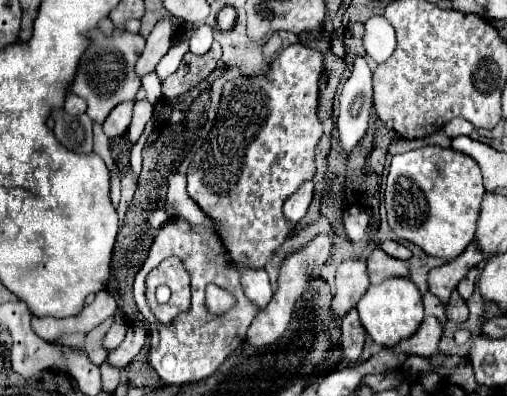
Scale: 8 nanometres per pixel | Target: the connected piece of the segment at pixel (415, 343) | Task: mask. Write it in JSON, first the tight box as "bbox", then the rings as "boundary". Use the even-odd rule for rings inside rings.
{"bbox":[393,316,443,356],"boundary":[[[427,316],[423,324],[419,326],[419,332],[415,332],[415,336],[409,336],[407,340],[401,340],[393,352],[433,356],[439,348],[441,336],[443,336],[443,330],[441,330],[439,320],[435,316]]]}

